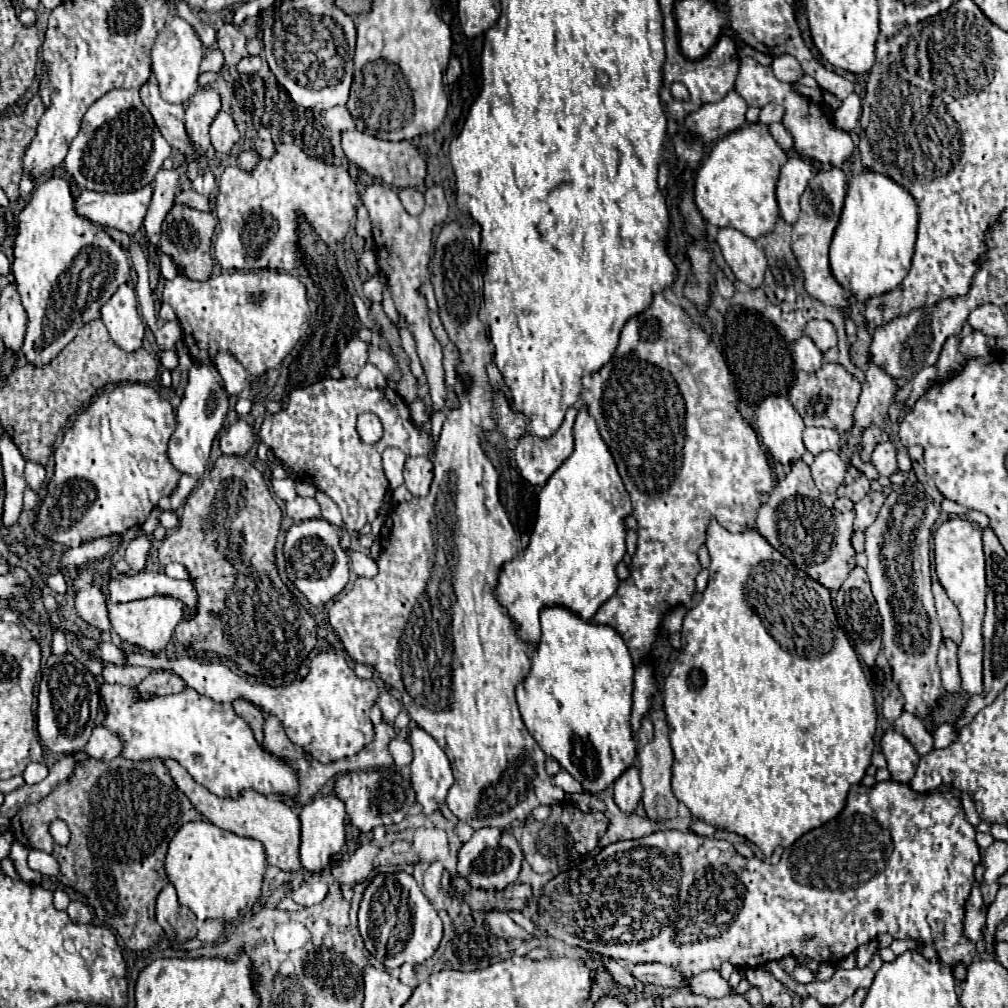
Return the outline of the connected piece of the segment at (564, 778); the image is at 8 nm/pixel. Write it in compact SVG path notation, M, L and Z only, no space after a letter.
M561 770L559 774L555 774L553 778L553 784L555 786L559 786L563 792L583 792L583 788L581 788L581 784L577 784L577 780L573 780L573 776L569 776L569 772L565 772L565 770Z

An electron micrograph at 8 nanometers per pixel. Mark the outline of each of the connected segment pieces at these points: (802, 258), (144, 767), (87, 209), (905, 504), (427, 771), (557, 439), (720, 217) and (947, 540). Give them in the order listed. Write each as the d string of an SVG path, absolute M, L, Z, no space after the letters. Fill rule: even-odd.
M829 168L817 172L811 180L807 190L801 196L801 218L793 224L793 254L797 256L797 262L805 274L805 290L821 300L827 306L845 308L845 290L837 284L829 270L829 242L833 238L833 232L839 224L839 214L845 202L847 194L847 176L841 168Z
M119 756L111 762L91 758L85 764L79 764L69 784L63 784L61 788L51 792L45 800L21 808L11 820L11 830L13 838L23 846L49 852L55 858L59 856L59 882L81 892L87 898L89 908L93 910L97 920L103 926L113 928L127 948L139 952L159 944L165 938L163 928L155 920L155 900L157 894L169 884L163 868L167 844L185 822L193 822L197 818L199 812L193 808L193 804L179 792L171 778L165 778L165 766L161 760L133 762ZM161 794L163 798L171 794L171 800L175 802L171 804L173 808L167 808L165 816L161 816ZM57 818L61 818L71 830L67 846L59 846L49 834L49 826Z
M153 184L129 194L99 194L81 190L75 198L75 212L97 226L117 228L129 236L135 236L149 208L151 194Z
M902 486L887 496L877 520L865 530L865 554L869 558L867 574L883 618L883 654L905 698L903 708L919 718L925 718L943 696L937 668L937 650L943 636L929 580L929 540L937 518L939 508L933 500L915 486Z
M415 726L409 742L413 746L413 762L409 766L411 786L423 814L429 816L439 810L453 784L451 764L439 744L423 728Z
M571 406L565 414L561 428L547 440L537 440L535 436L523 436L515 448L515 460L519 464L521 476L533 486L543 486L549 476L571 456L571 426L575 422L577 408Z
M745 124L737 132L721 138L707 160L699 166L695 178L695 206L701 216L717 228L735 228L749 238L765 236L777 222L775 180L787 154L781 152L765 124Z
M951 518L941 524L935 534L935 572L947 596L959 608L963 618L963 642L959 644L959 670L963 680L963 692L967 696L975 696L983 692L983 636L981 624L985 614L985 558L983 558L983 542L981 542L981 526L977 522Z

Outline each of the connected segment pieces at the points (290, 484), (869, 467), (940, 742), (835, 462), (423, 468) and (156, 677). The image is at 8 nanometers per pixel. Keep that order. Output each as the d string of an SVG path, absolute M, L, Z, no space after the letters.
M271 478L271 486L275 490L275 494L281 498L281 500L293 500L297 496L295 492L295 482L293 480L275 480Z
M859 450L853 454L853 458L851 458L851 466L855 466L855 468L859 469L869 480L877 480L879 478L879 474L876 468L872 463L864 463L861 458L859 458Z
M941 724L935 734L933 734L933 740L935 740L935 746L933 748L947 748L957 736L957 728L953 724Z
M827 450L815 456L811 464L811 474L821 492L835 492L843 484L843 476L847 472L847 462L841 460L839 452Z
M427 456L407 458L405 462L405 486L413 496L425 496L433 480L433 464Z
M155 672L149 674L139 686L137 686L137 696L143 700L149 700L153 696L167 696L167 694L177 694L185 688L185 682L177 674L169 672Z

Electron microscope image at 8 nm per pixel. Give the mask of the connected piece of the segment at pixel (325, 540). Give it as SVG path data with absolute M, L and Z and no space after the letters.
M309 520L293 524L285 538L285 558L289 580L305 594L305 598L315 604L327 604L337 596L349 580L349 556L339 546L339 534L327 520Z

